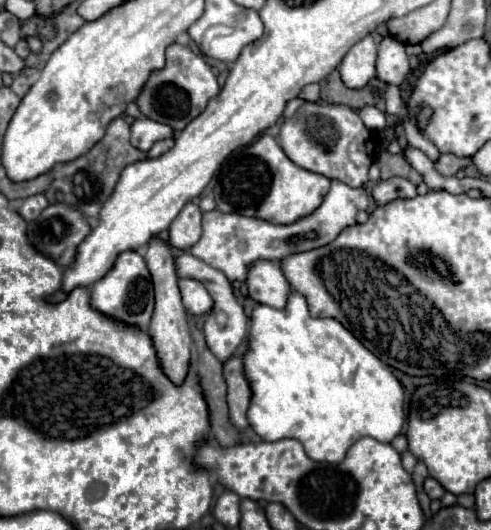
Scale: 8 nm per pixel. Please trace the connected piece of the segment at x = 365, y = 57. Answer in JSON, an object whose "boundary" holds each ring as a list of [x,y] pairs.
{"boundary":[[[372,36],[362,38],[348,50],[338,72],[342,82],[352,90],[364,88],[376,76],[376,42]]]}

